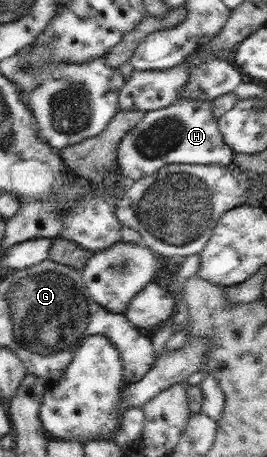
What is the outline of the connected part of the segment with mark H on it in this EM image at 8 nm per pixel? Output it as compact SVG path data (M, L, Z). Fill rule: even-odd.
M189 99L175 100L167 107L145 112L145 116L131 129L117 147L117 162L123 175L131 181L138 181L152 175L169 164L232 164L234 152L225 144L220 133L218 121L215 120L213 104L208 100Z

